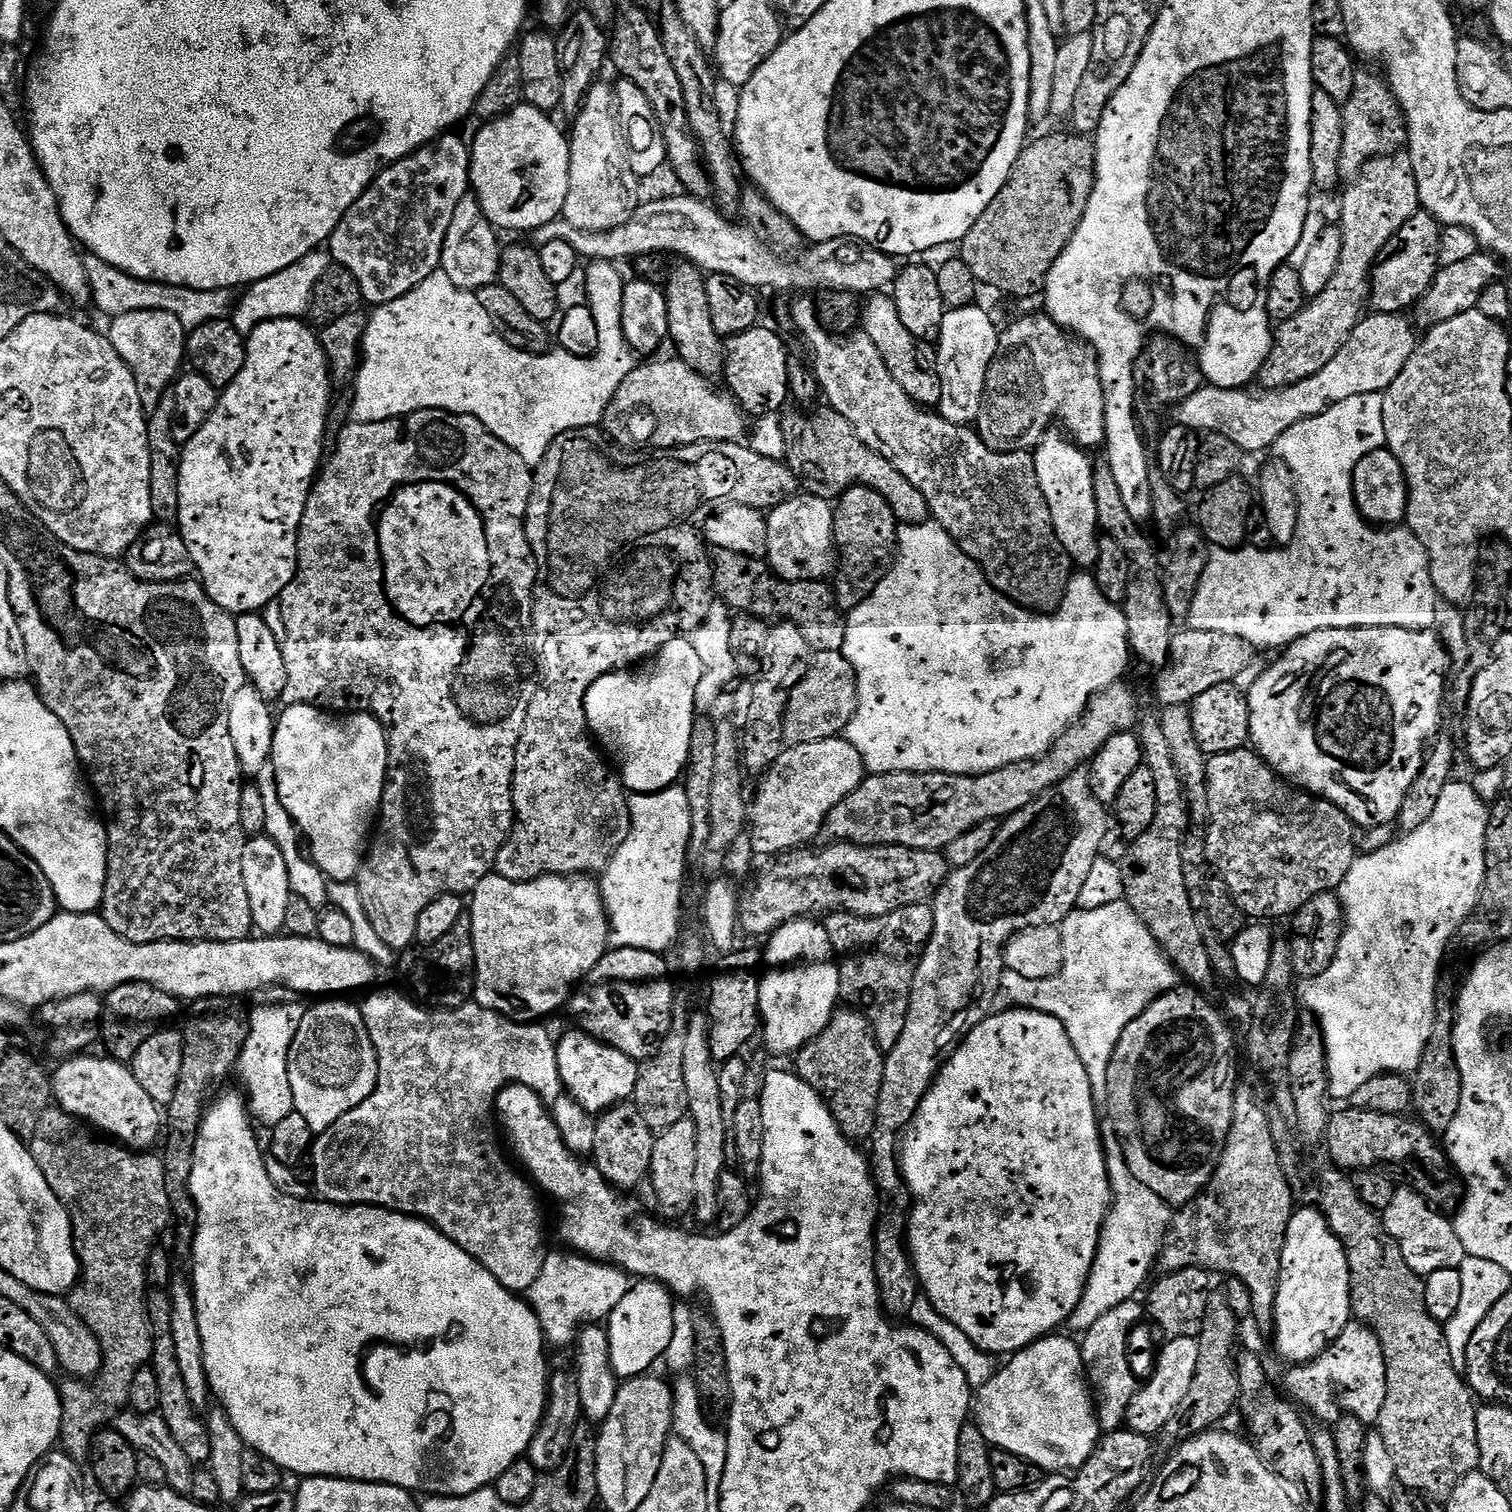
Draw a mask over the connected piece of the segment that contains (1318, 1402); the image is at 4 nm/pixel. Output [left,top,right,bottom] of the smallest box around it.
[1288,1322,1386,1426]

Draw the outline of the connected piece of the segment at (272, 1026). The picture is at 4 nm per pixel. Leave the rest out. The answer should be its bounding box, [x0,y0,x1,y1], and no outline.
[238,1004,305,1126]

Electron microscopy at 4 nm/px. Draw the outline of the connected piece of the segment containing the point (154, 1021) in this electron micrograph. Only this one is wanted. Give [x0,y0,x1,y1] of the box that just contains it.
[102,984,182,1062]

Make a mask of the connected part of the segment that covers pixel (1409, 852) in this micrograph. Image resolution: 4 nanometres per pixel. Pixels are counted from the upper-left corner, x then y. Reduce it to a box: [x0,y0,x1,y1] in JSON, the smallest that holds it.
[1299,782,1490,1101]

